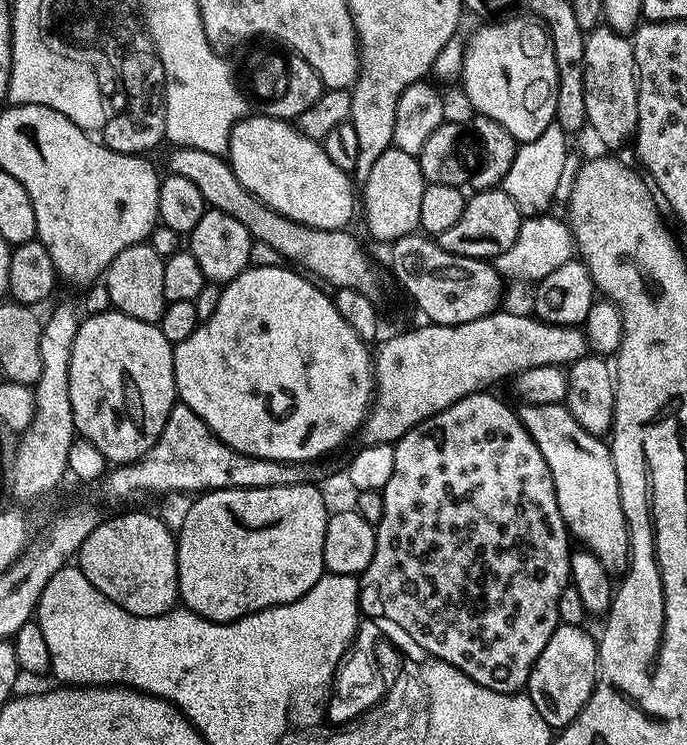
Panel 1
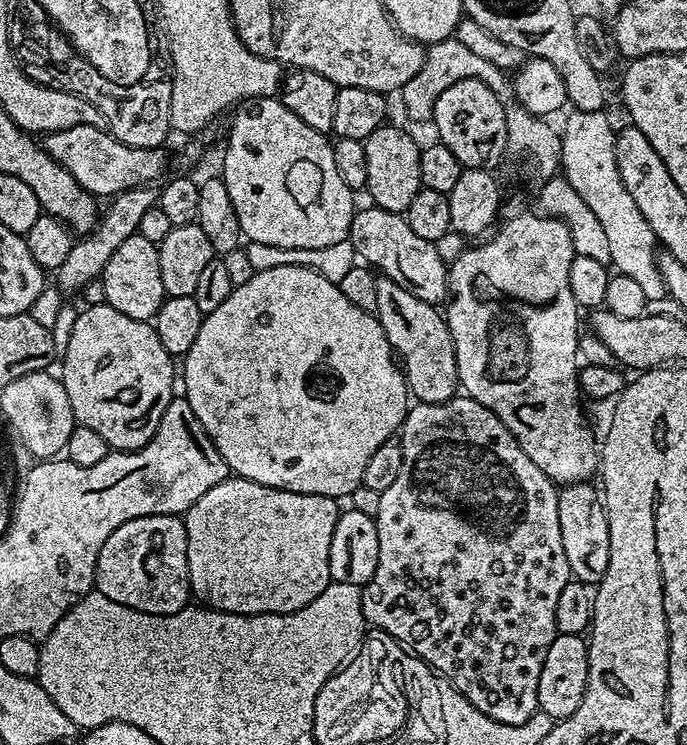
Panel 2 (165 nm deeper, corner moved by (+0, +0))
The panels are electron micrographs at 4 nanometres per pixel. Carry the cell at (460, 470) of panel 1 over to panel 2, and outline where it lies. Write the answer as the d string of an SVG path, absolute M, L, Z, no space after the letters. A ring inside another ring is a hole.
M457 394L451 400L446 401L445 404L413 403L404 416L404 423L398 433L398 439L402 446L402 470L398 470L398 479L390 485L390 490L380 494L378 514L374 518L378 530L378 566L374 570L374 578L370 578L370 582L363 585L362 588L364 619L371 627L373 624L374 627L389 632L393 636L391 638L393 641L403 644L412 655L427 662L435 672L440 673L444 679L450 681L475 708L482 710L482 714L486 714L503 724L526 722L538 710L536 706L538 702L538 674L542 674L542 662L546 662L546 650L550 650L550 642L554 642L554 638L558 635L556 619L554 618L554 610L558 610L558 597L562 595L562 586L566 586L569 580L573 579L570 566L566 562L566 550L562 550L562 530L558 526L558 498L560 494L557 485L552 483L549 476L542 474L542 470L538 470L538 466L534 466L534 462L530 462L530 458L526 458L526 450L522 450L522 446L518 446L514 434L510 434L510 430L506 430L506 426L501 420L486 406L482 406L477 400L471 400L467 394Z

